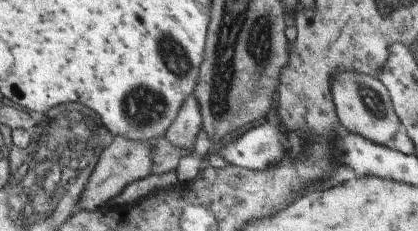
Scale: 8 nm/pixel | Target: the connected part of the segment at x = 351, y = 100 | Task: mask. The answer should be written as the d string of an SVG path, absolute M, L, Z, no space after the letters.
M344 72L332 82L334 90L334 104L340 116L342 126L346 126L348 132L360 134L367 140L388 146L394 140L396 132L402 127L394 110L390 94L380 80L356 74L356 72Z

